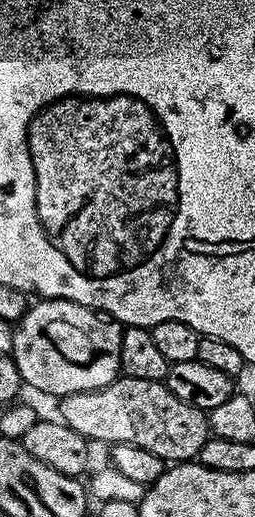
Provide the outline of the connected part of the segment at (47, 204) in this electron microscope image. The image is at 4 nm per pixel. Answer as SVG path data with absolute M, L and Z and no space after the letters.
M112 99L112 103L51 103L28 122L28 148L36 178L36 212L44 215L48 231L60 239L60 247L68 251L66 261L70 261L72 270L78 273L101 279L144 265L155 258L155 255L88 255L88 239L92 239L92 231L96 231L100 211L104 211L104 207L108 207L108 199L116 195L120 175L124 175L124 171L132 171L132 167L140 167L136 139L140 139L140 131L144 131L144 127L148 127L148 111L144 111L140 103L132 103L132 99Z

